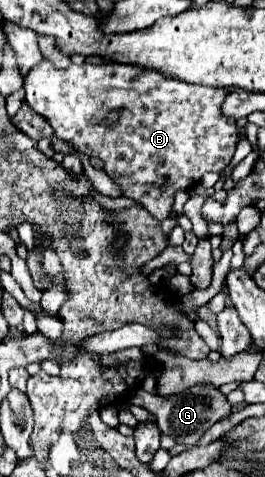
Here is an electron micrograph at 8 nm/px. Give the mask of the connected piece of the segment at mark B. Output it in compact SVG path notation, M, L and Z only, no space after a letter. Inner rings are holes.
M42 60L28 72L24 90L30 108L50 122L60 140L70 144L80 154L100 158L104 162L102 170L120 186L122 196L136 200L160 222L170 216L174 194L178 190L192 190L192 186L196 186L206 172L222 172L230 164L236 144L246 138L236 120L222 114L222 102L228 94L226 88L186 84L134 64L86 62L80 66L72 64L66 70L56 70L48 60ZM110 112L120 112L120 116L108 126L106 118Z

